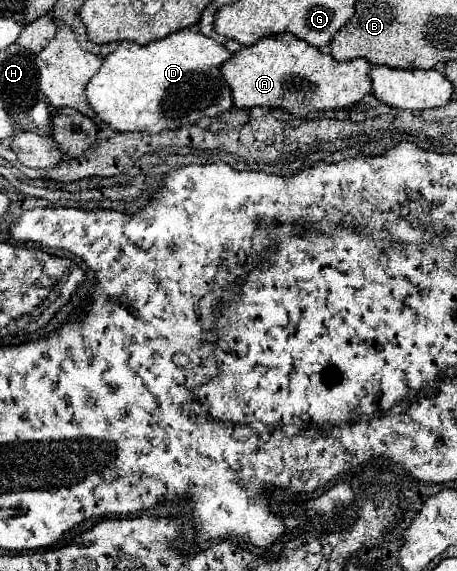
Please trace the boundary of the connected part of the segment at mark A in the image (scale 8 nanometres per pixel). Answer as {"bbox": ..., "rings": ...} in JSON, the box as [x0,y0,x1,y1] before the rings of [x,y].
{"bbox":[223,34,371,118],"rings":[[[293,34],[265,36],[253,46],[241,48],[223,64],[223,78],[233,90],[237,108],[281,108],[291,116],[305,118],[311,112],[345,110],[371,94],[371,64],[365,58],[337,62],[331,54],[309,46]]]}

